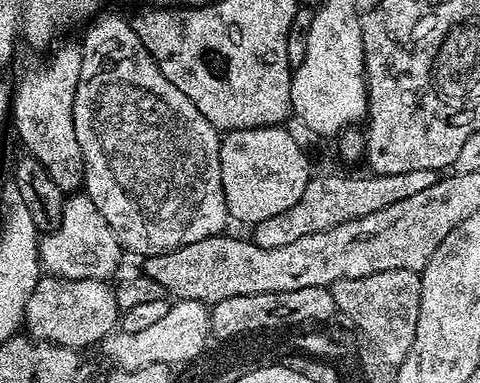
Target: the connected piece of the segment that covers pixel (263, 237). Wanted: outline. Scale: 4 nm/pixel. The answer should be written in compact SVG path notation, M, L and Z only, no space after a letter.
M407 170L407 174L364 174L365 176L317 176L309 181L307 190L303 190L303 198L291 206L291 210L283 210L283 214L271 214L271 218L263 218L263 222L252 225L251 239L254 244L264 248L288 246L306 234L319 234L319 230L331 230L331 226L339 226L343 222L351 222L351 218L363 218L363 214L375 214L375 210L383 210L383 206L391 206L391 202L403 202L411 198L411 194L419 194L427 190L427 186L435 186L439 173L435 170Z

